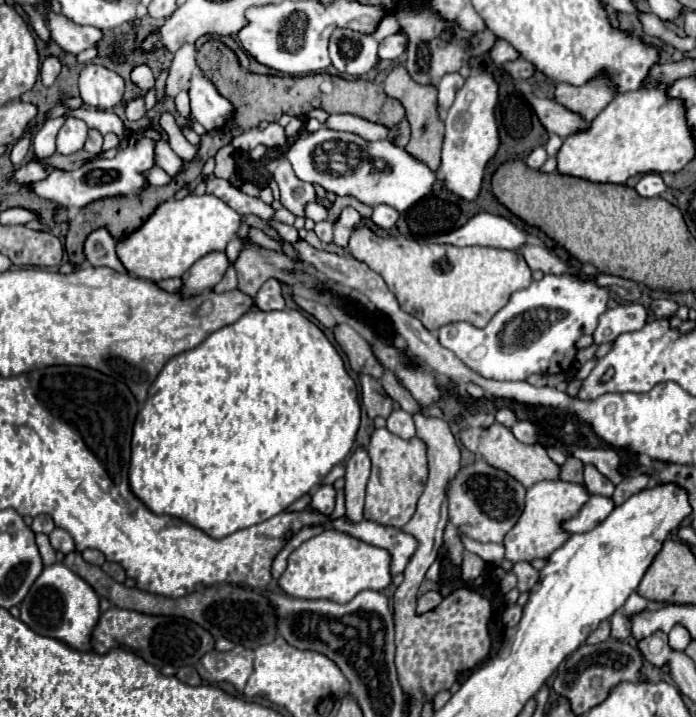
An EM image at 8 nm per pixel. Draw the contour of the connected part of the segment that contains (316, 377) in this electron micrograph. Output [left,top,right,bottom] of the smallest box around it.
[128,307,360,539]

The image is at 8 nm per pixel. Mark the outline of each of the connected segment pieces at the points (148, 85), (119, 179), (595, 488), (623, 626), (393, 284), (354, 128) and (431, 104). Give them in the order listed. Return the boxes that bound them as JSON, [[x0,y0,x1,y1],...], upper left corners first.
[[132,63,154,91],[30,139,154,207],[584,465,614,497],[610,611,632,640],[348,227,532,331],[324,115,388,141],[384,67,444,171]]

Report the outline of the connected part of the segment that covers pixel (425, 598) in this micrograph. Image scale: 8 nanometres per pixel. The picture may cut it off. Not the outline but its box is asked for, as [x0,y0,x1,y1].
[418,591,442,613]

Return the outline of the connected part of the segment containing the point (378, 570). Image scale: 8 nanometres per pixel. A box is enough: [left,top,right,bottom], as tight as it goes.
[278,529,392,603]

